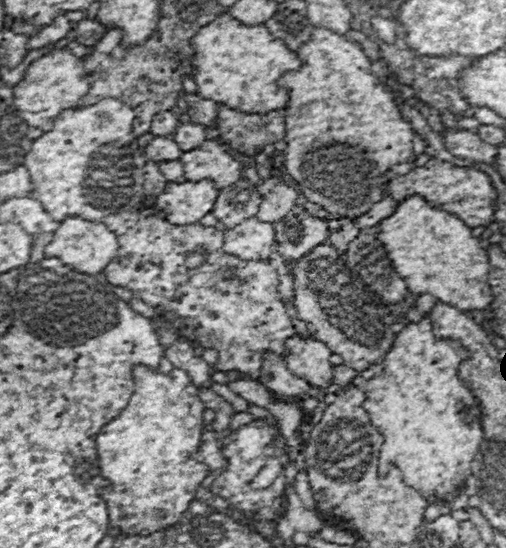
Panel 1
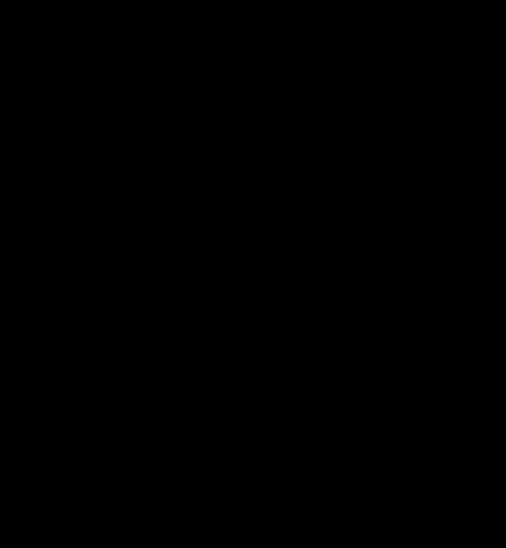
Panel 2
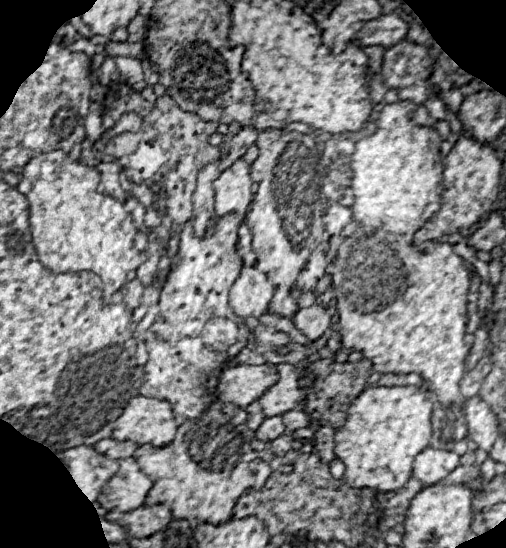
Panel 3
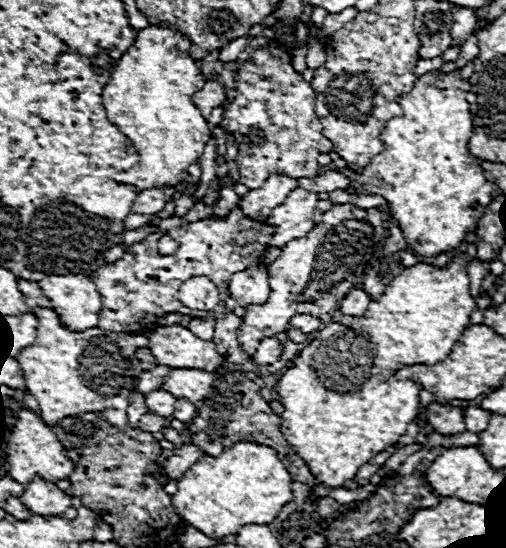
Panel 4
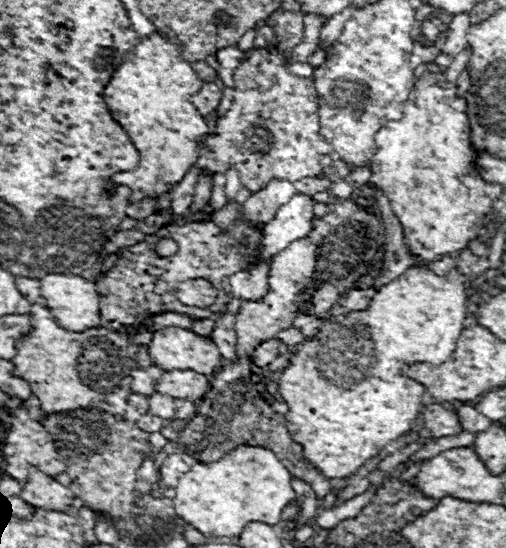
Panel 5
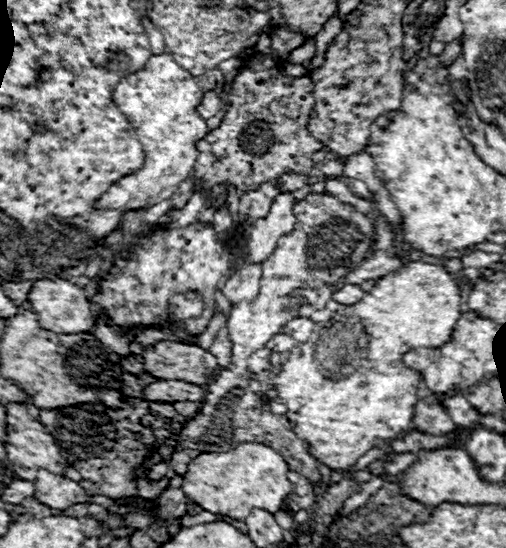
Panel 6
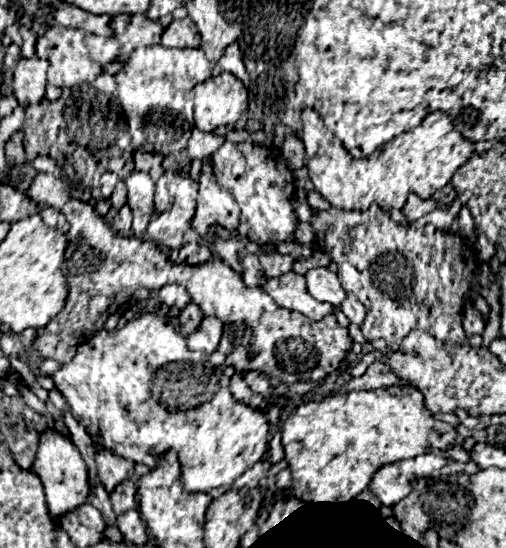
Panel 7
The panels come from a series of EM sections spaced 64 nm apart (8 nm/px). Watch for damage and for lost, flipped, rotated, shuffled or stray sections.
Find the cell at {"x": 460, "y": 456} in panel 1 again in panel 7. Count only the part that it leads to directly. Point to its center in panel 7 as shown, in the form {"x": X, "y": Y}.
{"x": 336, "y": 442}

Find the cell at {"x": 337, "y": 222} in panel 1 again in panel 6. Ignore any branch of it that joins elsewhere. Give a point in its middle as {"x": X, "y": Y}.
{"x": 347, "y": 294}

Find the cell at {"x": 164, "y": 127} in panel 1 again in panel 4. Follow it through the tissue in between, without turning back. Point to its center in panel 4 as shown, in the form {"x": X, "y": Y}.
{"x": 151, "y": 424}

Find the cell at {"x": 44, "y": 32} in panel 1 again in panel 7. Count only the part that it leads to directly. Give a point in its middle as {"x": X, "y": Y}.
{"x": 28, "y": 84}

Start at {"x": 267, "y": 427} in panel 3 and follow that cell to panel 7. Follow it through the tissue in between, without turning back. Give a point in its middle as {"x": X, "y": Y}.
{"x": 117, "y": 199}

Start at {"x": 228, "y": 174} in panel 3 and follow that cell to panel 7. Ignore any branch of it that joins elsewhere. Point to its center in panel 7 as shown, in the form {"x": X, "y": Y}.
{"x": 288, "y": 290}

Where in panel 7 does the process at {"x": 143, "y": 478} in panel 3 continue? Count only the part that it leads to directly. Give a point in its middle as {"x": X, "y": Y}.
{"x": 184, "y": 34}

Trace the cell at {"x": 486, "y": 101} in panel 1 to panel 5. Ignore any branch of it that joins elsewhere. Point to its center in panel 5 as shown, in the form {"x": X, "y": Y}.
{"x": 460, "y": 473}

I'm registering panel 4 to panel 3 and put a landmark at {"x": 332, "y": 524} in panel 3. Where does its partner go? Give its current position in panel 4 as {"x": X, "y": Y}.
{"x": 129, "y": 521}

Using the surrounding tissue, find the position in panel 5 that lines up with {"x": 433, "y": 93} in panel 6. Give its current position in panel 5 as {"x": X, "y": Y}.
{"x": 432, "y": 109}

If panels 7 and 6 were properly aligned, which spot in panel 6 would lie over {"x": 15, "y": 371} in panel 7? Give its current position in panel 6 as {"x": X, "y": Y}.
{"x": 326, "y": 498}

